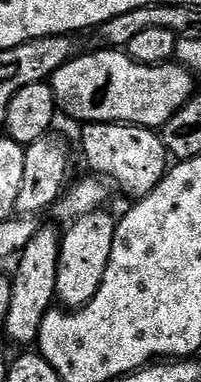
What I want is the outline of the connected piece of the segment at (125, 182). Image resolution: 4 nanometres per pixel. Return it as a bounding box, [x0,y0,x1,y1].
[81,121,171,199]

